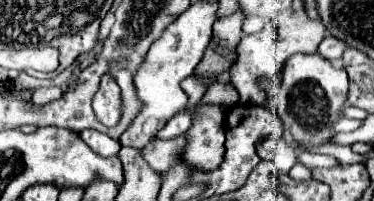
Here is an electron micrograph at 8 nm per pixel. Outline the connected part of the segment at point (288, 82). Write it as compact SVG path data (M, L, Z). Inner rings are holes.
M296 53L282 67L282 87L276 97L278 117L284 123L284 137L298 149L328 143L334 135L332 123L340 119L340 107L348 97L348 75L320 55Z

